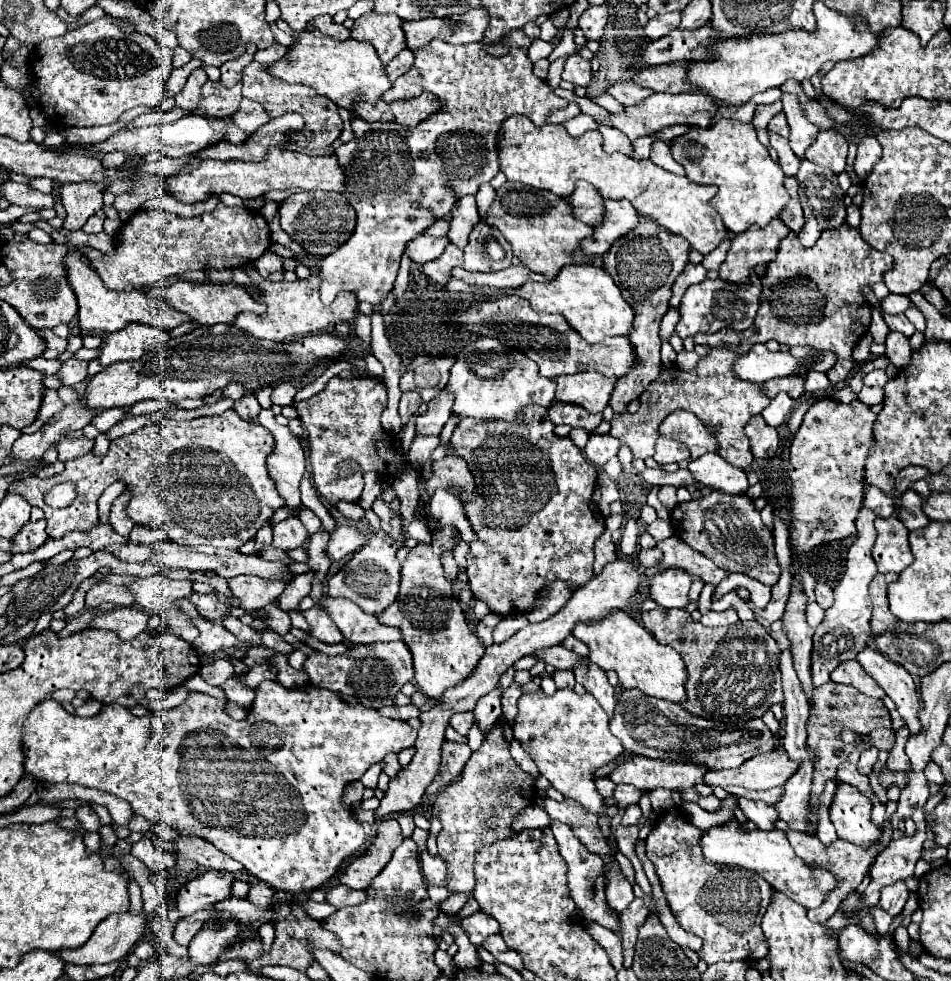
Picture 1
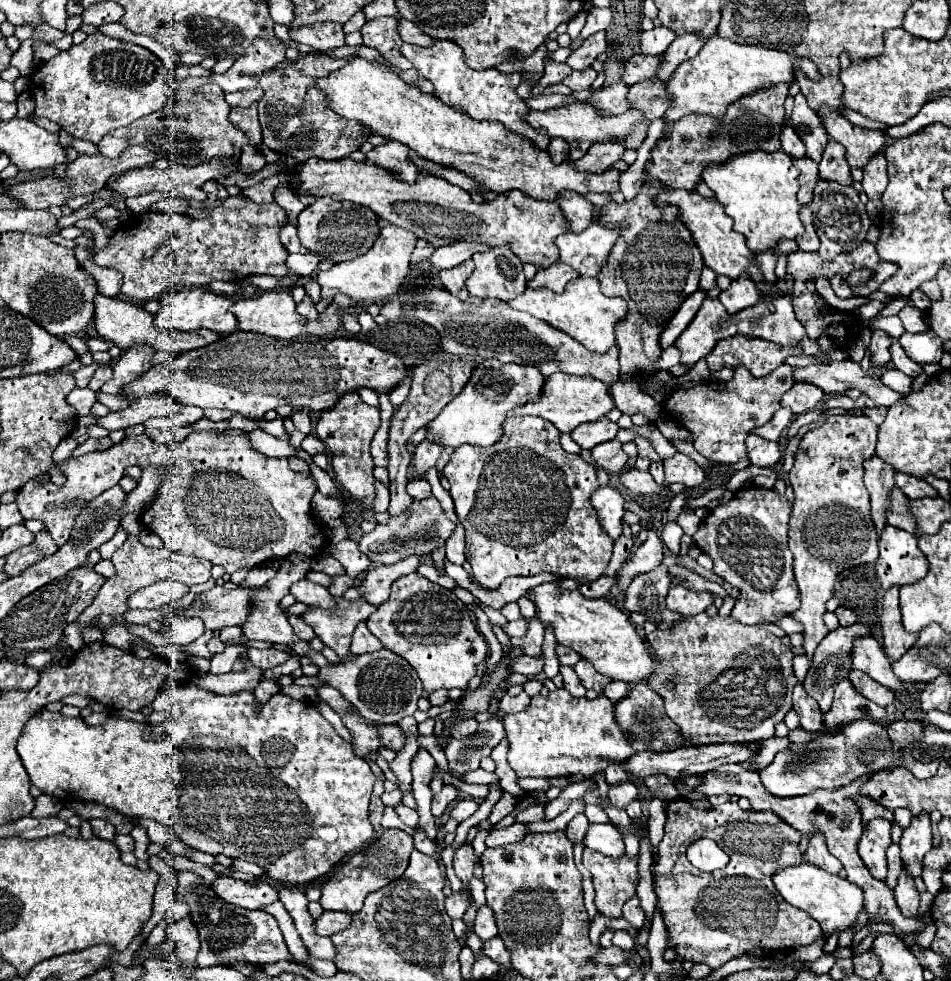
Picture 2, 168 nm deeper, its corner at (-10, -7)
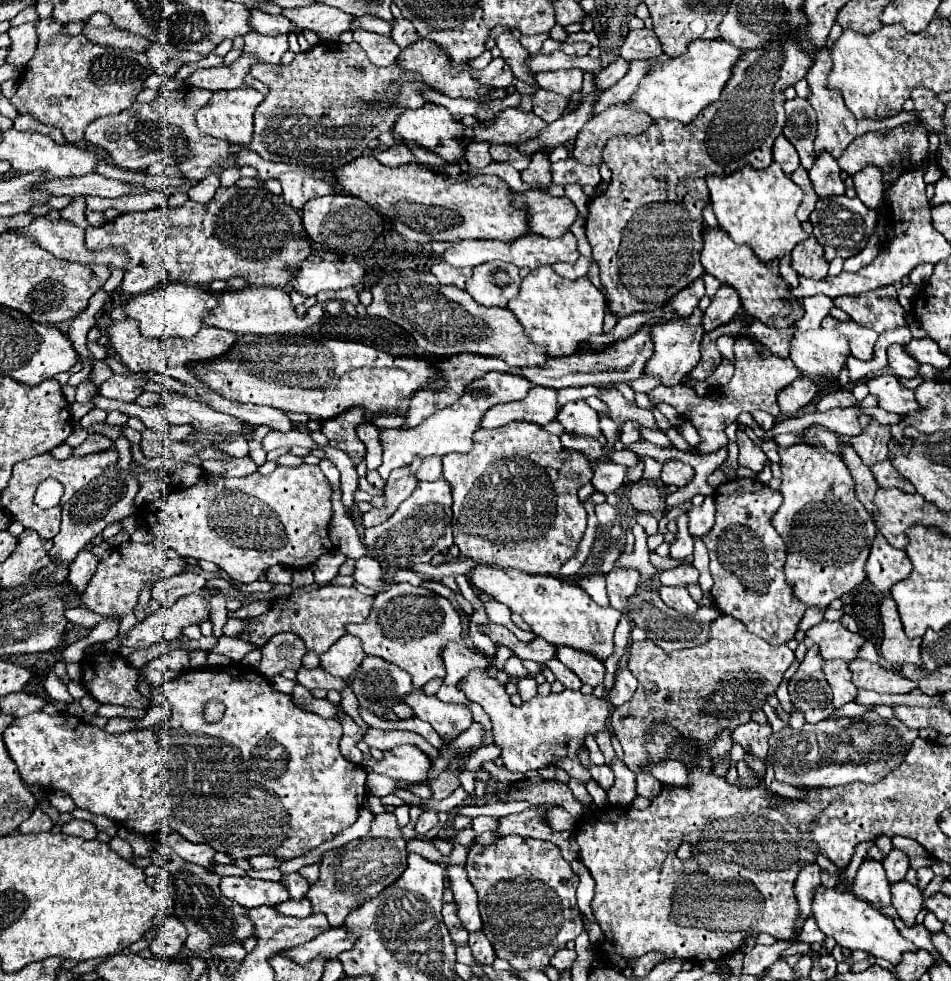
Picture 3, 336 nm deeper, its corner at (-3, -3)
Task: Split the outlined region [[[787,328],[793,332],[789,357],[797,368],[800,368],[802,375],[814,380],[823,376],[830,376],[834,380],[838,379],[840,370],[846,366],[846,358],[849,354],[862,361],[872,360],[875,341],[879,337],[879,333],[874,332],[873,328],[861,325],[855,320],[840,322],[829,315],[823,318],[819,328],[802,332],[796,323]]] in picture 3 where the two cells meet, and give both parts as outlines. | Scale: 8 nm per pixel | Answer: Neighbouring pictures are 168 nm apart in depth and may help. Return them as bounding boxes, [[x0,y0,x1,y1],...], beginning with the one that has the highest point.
[[821,315,879,361],[787,323,850,380]]

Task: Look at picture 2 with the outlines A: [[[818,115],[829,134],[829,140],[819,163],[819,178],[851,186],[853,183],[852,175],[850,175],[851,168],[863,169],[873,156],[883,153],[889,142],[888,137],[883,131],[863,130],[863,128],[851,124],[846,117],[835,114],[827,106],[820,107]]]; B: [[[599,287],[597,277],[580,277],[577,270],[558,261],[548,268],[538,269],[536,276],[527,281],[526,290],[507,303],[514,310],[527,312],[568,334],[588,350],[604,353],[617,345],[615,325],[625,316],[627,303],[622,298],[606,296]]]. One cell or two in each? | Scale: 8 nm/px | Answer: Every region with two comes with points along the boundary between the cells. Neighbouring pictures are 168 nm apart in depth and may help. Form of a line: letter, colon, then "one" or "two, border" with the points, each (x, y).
A: two, border (829, 137), (835, 139), (845, 150), (845, 159), (850, 169)
B: two, border (579, 277), (573, 279), (560, 293), (555, 293), (547, 287), (526, 287)

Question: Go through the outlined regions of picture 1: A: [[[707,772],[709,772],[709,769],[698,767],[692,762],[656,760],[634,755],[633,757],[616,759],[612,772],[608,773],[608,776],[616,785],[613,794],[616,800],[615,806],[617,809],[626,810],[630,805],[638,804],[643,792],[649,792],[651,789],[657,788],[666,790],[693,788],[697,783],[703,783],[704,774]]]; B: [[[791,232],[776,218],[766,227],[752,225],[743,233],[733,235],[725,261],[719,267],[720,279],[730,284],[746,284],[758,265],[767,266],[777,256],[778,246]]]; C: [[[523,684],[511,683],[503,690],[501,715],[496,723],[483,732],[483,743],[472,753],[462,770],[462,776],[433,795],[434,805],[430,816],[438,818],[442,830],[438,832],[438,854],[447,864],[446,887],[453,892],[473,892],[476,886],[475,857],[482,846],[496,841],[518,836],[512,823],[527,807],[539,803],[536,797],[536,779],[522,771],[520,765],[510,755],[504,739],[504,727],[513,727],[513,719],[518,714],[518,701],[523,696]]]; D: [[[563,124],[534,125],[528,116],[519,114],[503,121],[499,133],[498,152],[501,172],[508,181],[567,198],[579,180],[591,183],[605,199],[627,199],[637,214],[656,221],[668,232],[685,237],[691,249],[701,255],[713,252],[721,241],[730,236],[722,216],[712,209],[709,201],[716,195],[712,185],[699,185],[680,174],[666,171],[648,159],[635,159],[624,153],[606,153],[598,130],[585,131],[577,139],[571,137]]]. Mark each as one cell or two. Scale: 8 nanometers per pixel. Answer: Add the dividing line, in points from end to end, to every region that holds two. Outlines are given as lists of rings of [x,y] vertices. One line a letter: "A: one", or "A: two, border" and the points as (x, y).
A: two, border (616, 786), (625, 783), (632, 784), (642, 792)
B: one
C: one
D: one

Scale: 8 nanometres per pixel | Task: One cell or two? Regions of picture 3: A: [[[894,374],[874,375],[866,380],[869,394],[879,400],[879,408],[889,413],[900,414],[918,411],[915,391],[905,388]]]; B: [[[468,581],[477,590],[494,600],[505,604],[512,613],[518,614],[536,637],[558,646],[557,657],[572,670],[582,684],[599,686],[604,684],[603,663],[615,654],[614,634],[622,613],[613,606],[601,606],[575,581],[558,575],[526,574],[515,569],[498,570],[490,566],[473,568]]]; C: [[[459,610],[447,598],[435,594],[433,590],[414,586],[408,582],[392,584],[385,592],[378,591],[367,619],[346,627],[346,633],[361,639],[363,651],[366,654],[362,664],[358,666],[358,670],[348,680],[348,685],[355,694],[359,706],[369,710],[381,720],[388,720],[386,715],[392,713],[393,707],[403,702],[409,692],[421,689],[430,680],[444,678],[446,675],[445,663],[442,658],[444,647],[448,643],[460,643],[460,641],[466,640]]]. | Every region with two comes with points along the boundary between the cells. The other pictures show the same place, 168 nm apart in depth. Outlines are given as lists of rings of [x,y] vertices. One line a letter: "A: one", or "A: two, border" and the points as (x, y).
A: one
B: two, border (558, 647), (573, 647), (587, 654), (594, 655), (603, 662)
C: two, border (366, 655), (383, 657), (401, 667), (410, 675), (414, 688)

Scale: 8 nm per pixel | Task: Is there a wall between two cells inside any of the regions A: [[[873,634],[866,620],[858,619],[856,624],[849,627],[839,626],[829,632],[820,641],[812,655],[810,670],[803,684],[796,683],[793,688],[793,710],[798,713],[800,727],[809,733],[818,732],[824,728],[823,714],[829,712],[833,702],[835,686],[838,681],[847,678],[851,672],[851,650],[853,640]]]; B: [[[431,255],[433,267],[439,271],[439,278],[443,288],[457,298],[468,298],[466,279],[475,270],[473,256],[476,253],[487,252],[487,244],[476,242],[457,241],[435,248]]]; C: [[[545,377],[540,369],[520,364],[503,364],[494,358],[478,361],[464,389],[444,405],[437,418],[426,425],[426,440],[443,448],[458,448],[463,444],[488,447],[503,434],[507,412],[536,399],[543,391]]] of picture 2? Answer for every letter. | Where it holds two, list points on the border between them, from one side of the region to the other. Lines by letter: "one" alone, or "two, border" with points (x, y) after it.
A: two, border (803, 684), (803, 690), (815, 701), (822, 715)
B: two, border (472, 260), (469, 259), (439, 271)
C: one

